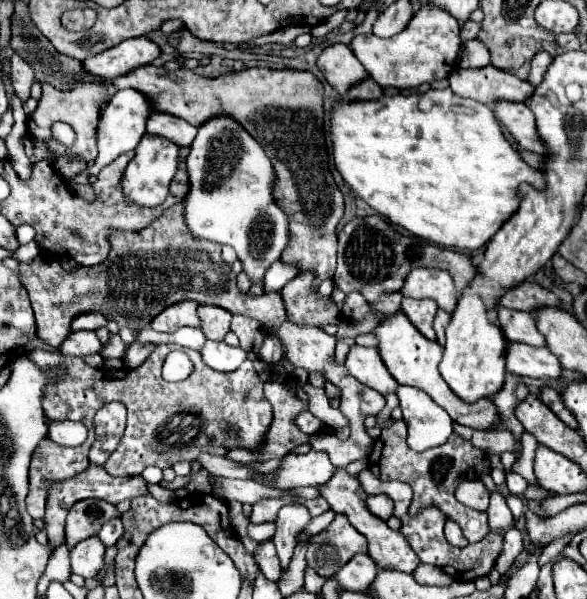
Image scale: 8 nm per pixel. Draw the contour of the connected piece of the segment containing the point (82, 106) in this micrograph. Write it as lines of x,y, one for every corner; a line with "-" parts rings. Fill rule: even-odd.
44,83
42,85
42,97
38,101
38,109
32,113
30,121
28,121
28,131
30,135
34,137
40,137
40,139
46,139
50,149
56,153
56,157
60,155
78,155
86,161
90,159
96,159
96,133
94,133
94,125
98,125
98,113
100,113
100,107
102,107
102,97
106,97
106,93
102,93
102,89
98,87
88,87
88,85
78,85
78,89
72,89
72,91
58,91
56,87
-
56,121
62,121
62,123
68,123
74,133
76,133
76,139
70,147
62,145
60,141
56,139
48,139
50,133
52,133
52,125

